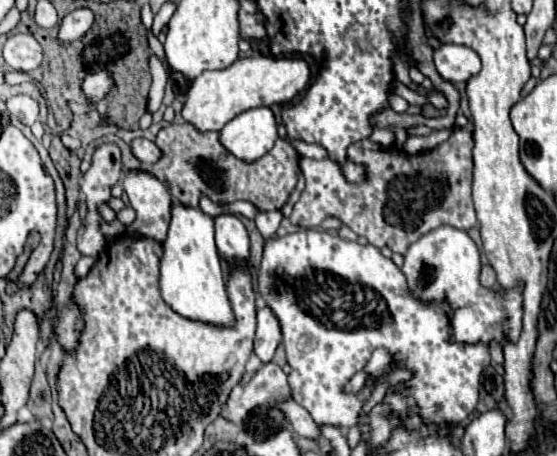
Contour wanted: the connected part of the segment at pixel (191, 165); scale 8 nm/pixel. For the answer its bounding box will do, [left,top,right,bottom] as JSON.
[148,123,298,211]

